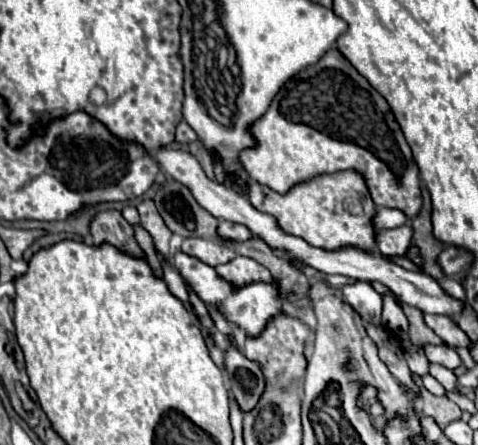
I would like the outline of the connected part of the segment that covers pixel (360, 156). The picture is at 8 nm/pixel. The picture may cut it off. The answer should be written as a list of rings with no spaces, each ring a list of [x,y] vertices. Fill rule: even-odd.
[[[329,49],[321,61],[291,77],[273,99],[267,113],[255,121],[251,133],[257,139],[257,147],[245,149],[239,159],[253,181],[267,185],[281,195],[317,175],[359,169],[359,173],[365,175],[367,187],[371,187],[371,195],[379,207],[403,207],[407,217],[415,217],[421,209],[421,189],[417,179],[419,169],[389,103],[337,49]]]

